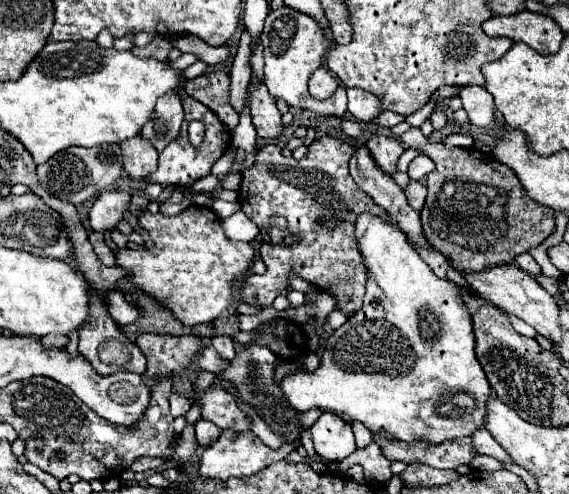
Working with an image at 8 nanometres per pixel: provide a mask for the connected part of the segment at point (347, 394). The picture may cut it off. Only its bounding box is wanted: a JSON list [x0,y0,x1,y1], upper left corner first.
[280,212,490,444]

